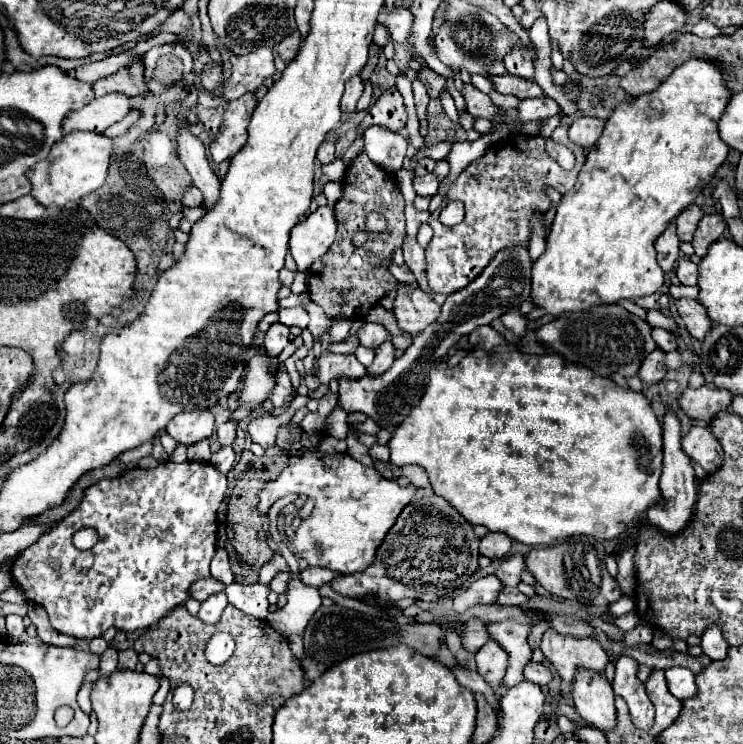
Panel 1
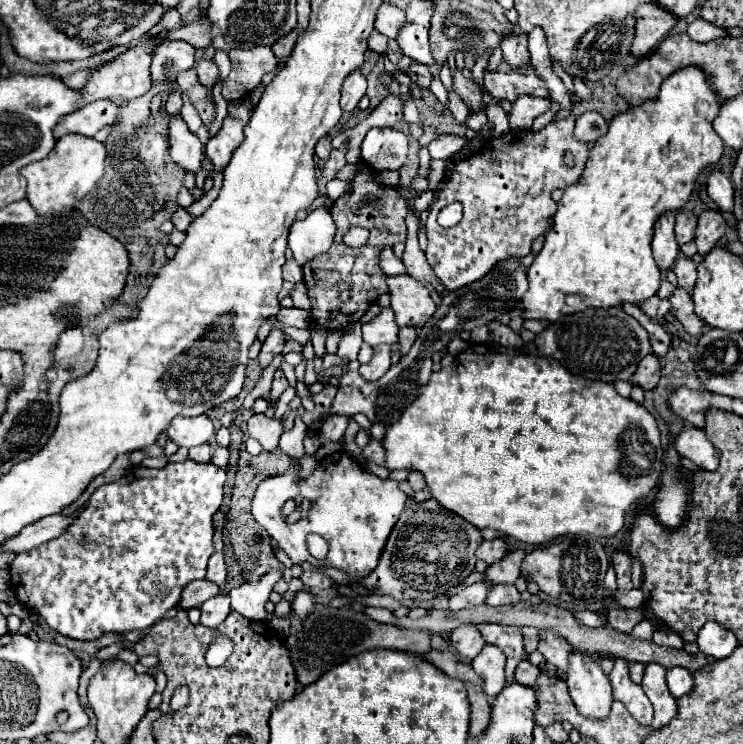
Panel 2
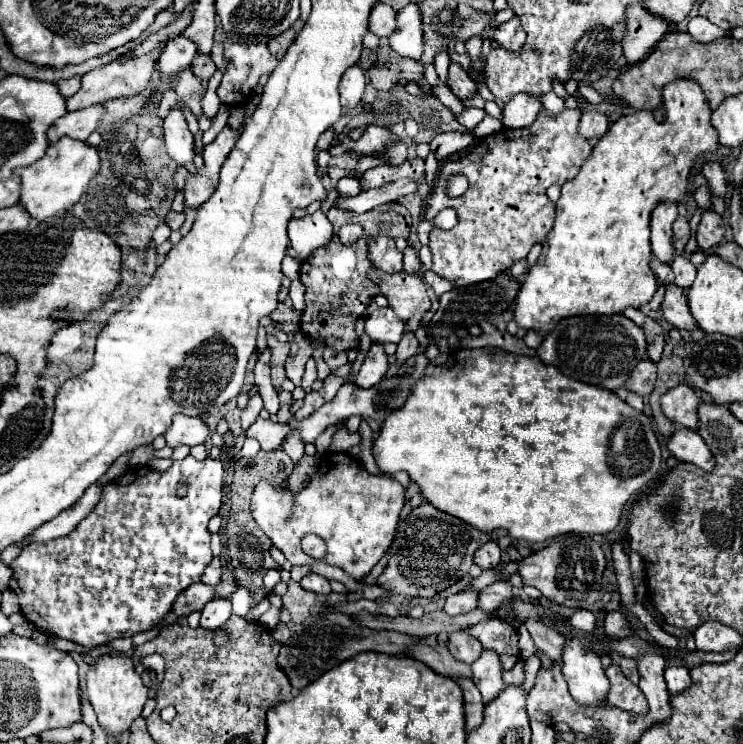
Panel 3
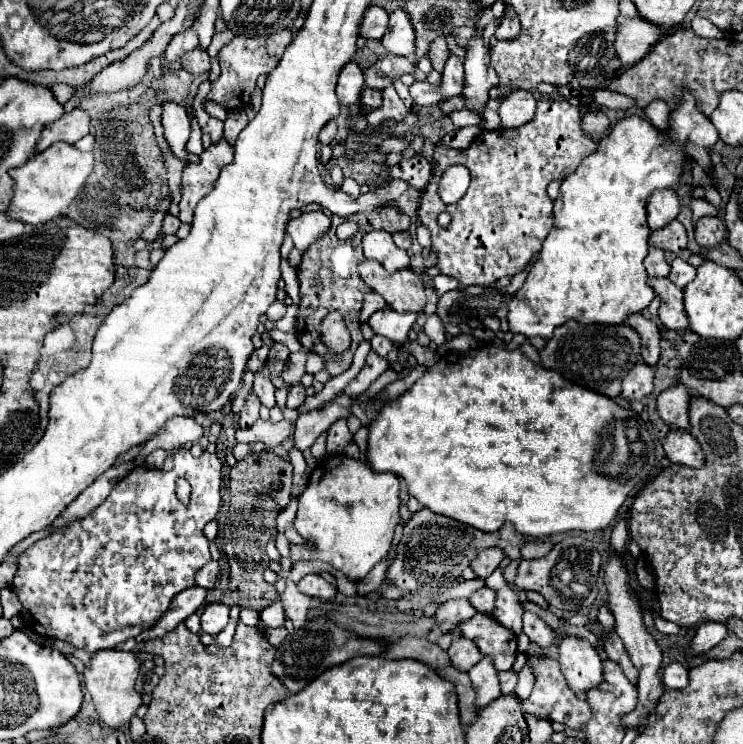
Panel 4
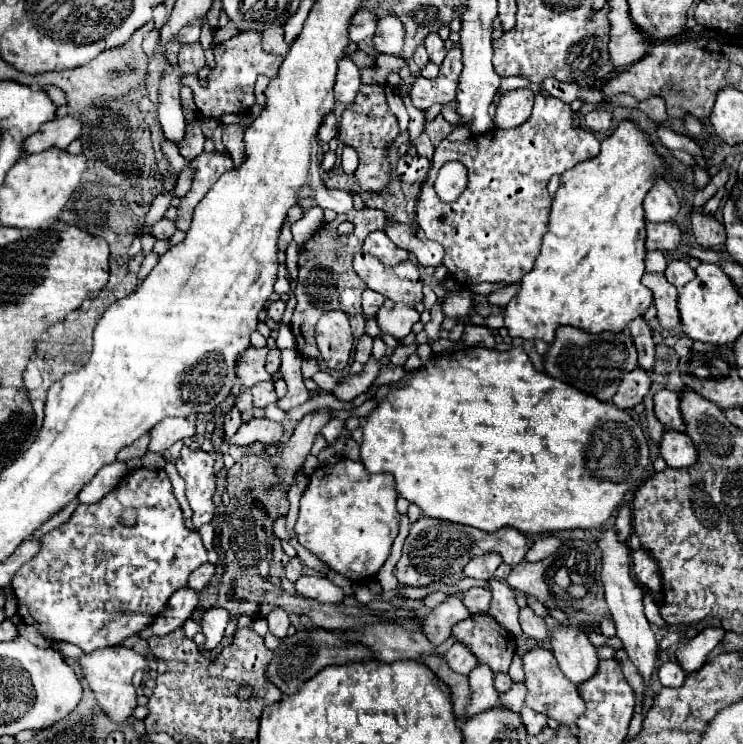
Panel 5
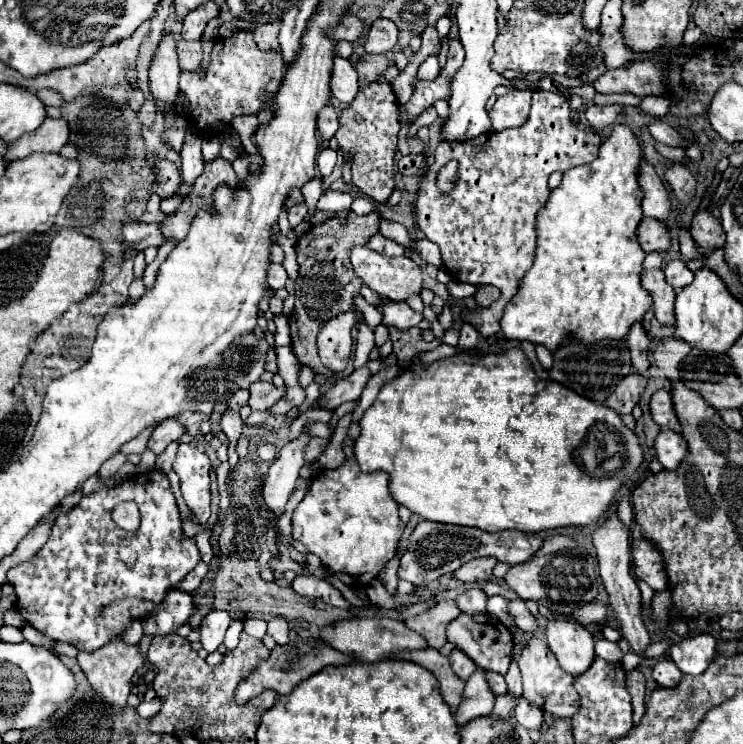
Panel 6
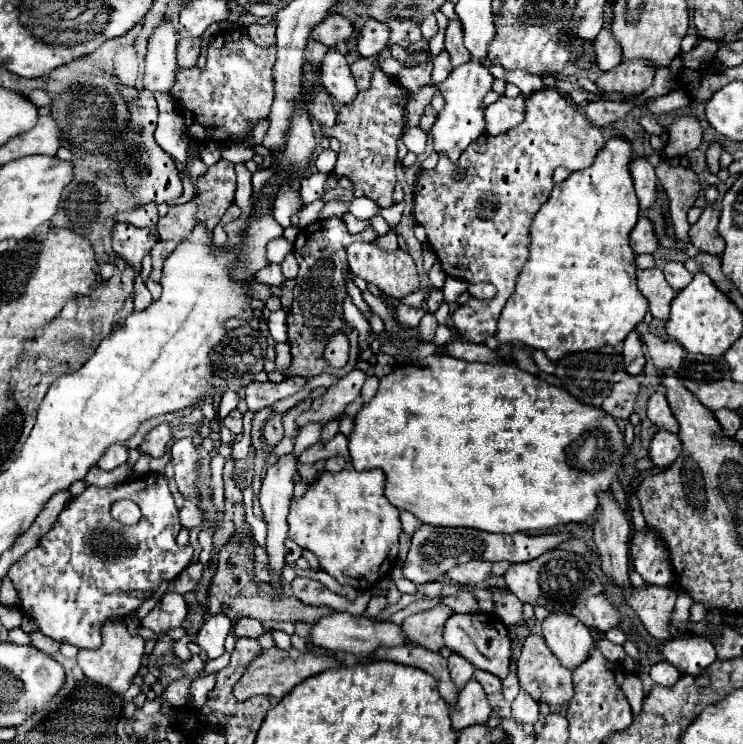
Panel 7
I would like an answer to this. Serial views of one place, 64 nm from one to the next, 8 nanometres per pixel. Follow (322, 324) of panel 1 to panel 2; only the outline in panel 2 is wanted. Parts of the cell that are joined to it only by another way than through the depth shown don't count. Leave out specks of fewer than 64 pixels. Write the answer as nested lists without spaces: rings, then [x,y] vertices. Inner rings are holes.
[[[310,328],[312,334],[312,346],[318,358],[324,358],[324,342],[326,342],[326,330],[322,328]]]

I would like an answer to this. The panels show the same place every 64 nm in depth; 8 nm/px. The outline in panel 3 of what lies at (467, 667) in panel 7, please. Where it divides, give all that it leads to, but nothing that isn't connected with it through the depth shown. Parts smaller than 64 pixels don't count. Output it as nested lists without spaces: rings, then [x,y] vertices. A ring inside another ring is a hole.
[[[466,630],[462,632],[454,632],[450,634],[450,642],[448,642],[448,650],[450,654],[460,660],[460,662],[466,662],[466,664],[472,664],[480,658],[480,654],[484,652],[484,648],[480,646],[480,642],[472,636],[468,636]]]

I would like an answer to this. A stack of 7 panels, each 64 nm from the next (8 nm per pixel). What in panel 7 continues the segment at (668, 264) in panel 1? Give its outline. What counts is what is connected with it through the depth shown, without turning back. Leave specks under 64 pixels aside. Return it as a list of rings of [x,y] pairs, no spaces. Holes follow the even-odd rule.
[[[634,158],[630,164],[630,174],[634,180],[640,208],[654,206],[656,198],[658,198],[658,190],[656,190],[658,180],[654,174],[654,166],[646,158]]]

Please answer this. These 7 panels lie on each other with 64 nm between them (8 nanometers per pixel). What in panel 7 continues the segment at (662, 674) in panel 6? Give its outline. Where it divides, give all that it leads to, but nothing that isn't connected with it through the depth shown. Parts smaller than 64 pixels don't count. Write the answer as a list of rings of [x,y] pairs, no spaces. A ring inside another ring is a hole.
[[[658,662],[650,668],[650,678],[660,686],[674,686],[680,678],[680,672],[668,662]]]

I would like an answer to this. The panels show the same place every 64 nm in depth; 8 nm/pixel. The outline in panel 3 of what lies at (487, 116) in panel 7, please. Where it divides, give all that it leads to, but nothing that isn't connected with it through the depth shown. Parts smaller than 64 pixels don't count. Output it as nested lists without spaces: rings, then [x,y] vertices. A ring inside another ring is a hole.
[[[516,94],[510,102],[502,108],[502,122],[506,128],[526,128],[532,124],[540,112],[542,104],[536,96],[530,94]]]

